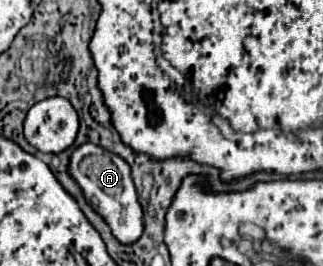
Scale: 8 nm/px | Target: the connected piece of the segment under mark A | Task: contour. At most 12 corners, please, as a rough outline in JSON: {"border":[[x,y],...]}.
{"border":[[94,143],[68,173],[120,243],[142,235],[142,207],[124,159]]}

